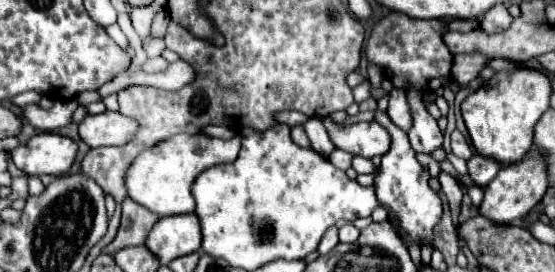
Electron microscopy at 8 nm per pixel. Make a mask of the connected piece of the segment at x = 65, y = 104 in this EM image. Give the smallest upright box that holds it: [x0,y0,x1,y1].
[22,101,78,131]

